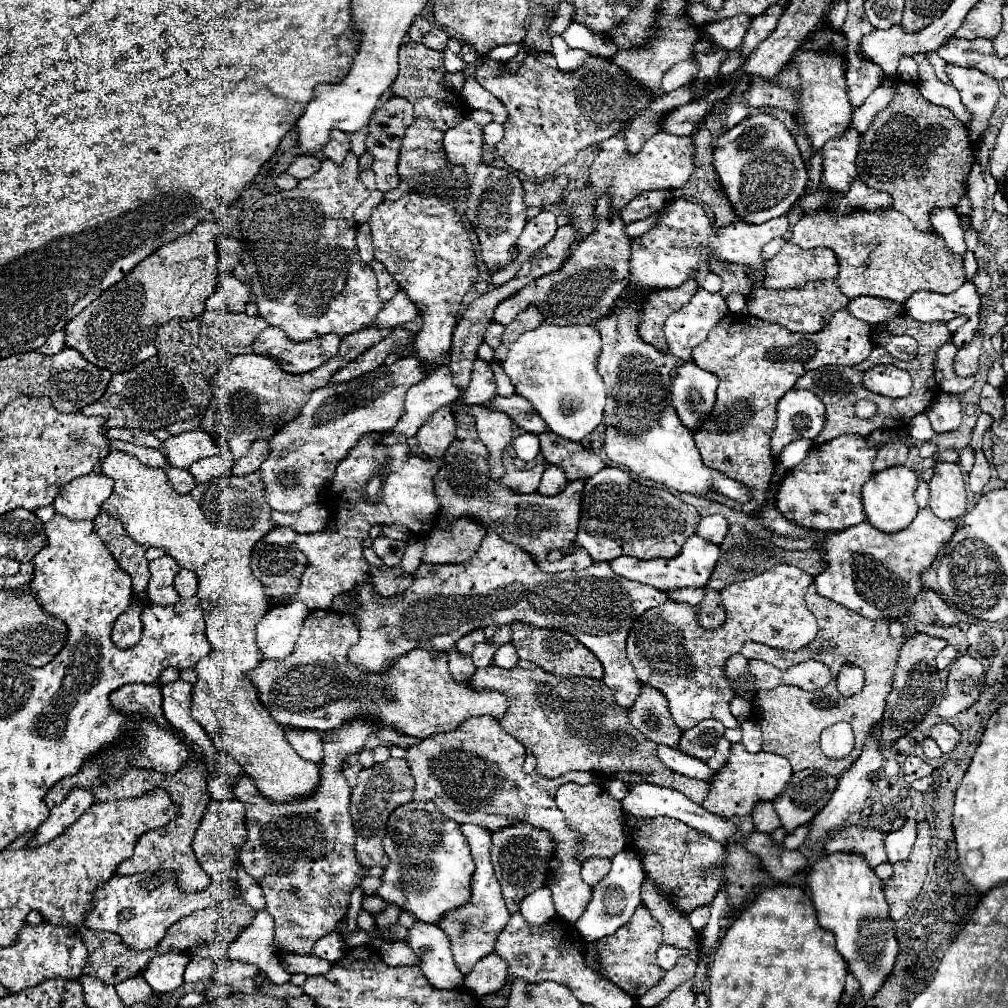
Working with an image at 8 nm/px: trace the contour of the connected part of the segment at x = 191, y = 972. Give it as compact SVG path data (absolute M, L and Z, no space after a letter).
M191 958L189 966L185 968L185 982L201 982L211 977L215 970L215 962L213 960L205 960L205 958Z

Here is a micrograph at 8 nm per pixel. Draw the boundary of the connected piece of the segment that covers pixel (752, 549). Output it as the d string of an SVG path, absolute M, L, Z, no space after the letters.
M731 524L725 540L721 542L721 558L719 558L719 564L717 564L717 568L713 570L713 574L707 582L707 588L721 592L725 586L733 584L733 582L753 578L757 574L763 574L765 570L769 570L775 564L793 564L793 566L801 568L803 572L807 572L813 578L819 576L827 568L827 560L823 560L823 552L819 552L819 550L803 550L803 552L785 550L781 546L771 544L769 540L753 538L749 532L745 532L745 528L741 524Z

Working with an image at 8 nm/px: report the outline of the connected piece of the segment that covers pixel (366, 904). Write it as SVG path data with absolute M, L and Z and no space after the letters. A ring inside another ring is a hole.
M367 896L367 898L363 898L363 908L365 908L369 914L377 916L377 914L381 914L381 910L385 908L385 900L379 898L379 896Z

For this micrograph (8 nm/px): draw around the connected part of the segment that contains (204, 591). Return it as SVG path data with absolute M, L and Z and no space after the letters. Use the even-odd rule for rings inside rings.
M115 452L101 462L101 472L109 478L113 478L115 488L113 494L103 502L103 510L111 516L119 518L127 530L127 534L145 546L157 546L163 548L169 556L173 556L181 568L193 570L199 574L199 598L207 598L211 608L205 614L205 636L213 648L213 654L203 658L195 670L197 670L197 682L195 682L195 696L193 696L193 718L203 726L207 736L215 742L215 746L221 752L231 754L245 770L245 774L255 782L257 790L271 798L273 802L287 802L299 796L309 796L319 784L319 766L313 762L303 760L293 746L287 742L283 728L271 718L271 714L259 704L259 696L255 686L245 678L247 672L255 670L261 664L261 652L255 642L255 626L259 618L267 612L265 592L263 584L251 574L249 558L251 548L255 542L265 536L269 530L275 528L271 520L271 508L265 502L263 484L259 482L259 474L247 474L247 476L227 476L217 478L207 484L197 484L191 494L177 494L169 480L165 470L159 468L147 468L141 464L135 456Z

